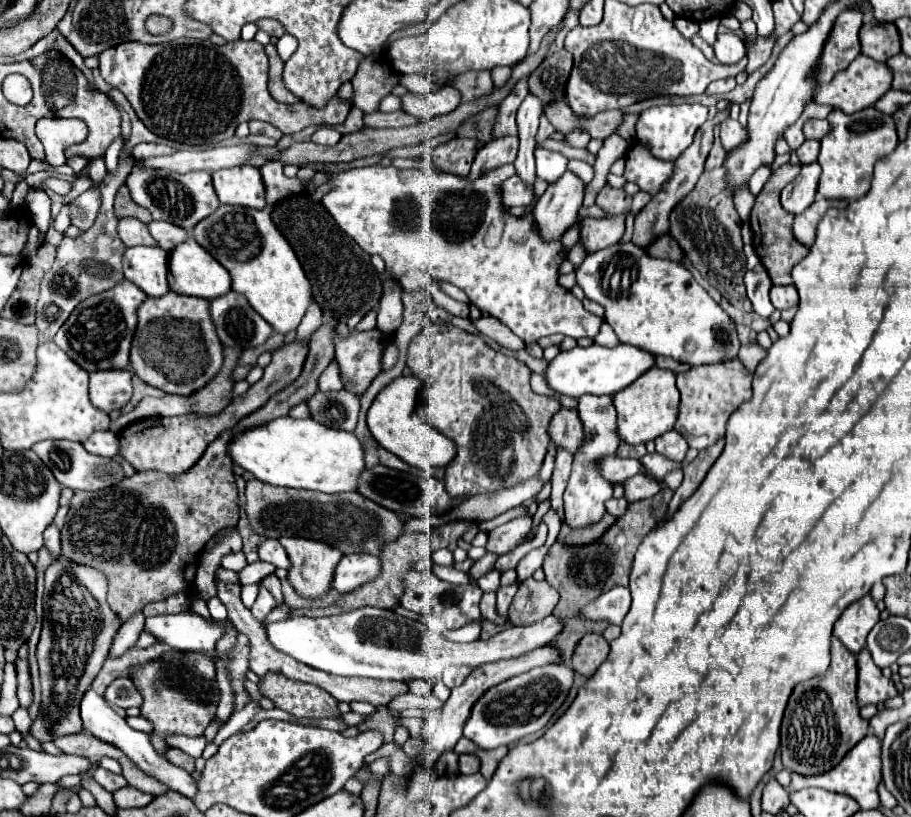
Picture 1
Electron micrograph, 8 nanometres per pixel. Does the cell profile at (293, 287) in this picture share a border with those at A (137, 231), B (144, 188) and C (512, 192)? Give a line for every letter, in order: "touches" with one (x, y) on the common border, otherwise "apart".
A: apart
B: touches (204, 218)
C: apart

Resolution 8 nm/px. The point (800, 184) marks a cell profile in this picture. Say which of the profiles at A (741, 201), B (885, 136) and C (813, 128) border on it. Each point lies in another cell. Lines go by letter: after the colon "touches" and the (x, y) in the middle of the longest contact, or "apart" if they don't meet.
A: apart
B: touches (819, 177)
C: apart

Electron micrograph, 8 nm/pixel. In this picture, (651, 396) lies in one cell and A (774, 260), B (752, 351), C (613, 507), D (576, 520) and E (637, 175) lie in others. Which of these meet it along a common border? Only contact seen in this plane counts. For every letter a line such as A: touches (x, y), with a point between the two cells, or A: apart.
A: apart
B: apart
C: apart
D: touches (615, 420)
E: apart

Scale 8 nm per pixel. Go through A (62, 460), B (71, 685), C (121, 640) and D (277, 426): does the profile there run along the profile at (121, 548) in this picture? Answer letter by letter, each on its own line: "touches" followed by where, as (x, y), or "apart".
A: touches (100, 490)
B: touches (106, 578)
C: touches (132, 614)
D: touches (244, 430)

